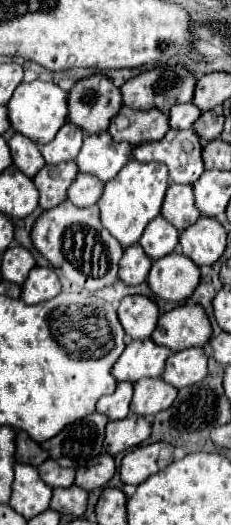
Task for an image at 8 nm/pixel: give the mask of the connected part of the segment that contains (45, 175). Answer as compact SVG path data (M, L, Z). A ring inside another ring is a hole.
M64 162L56 166L44 166L32 180L40 192L40 206L44 210L54 208L66 200L66 190L74 182L78 166L74 162Z

